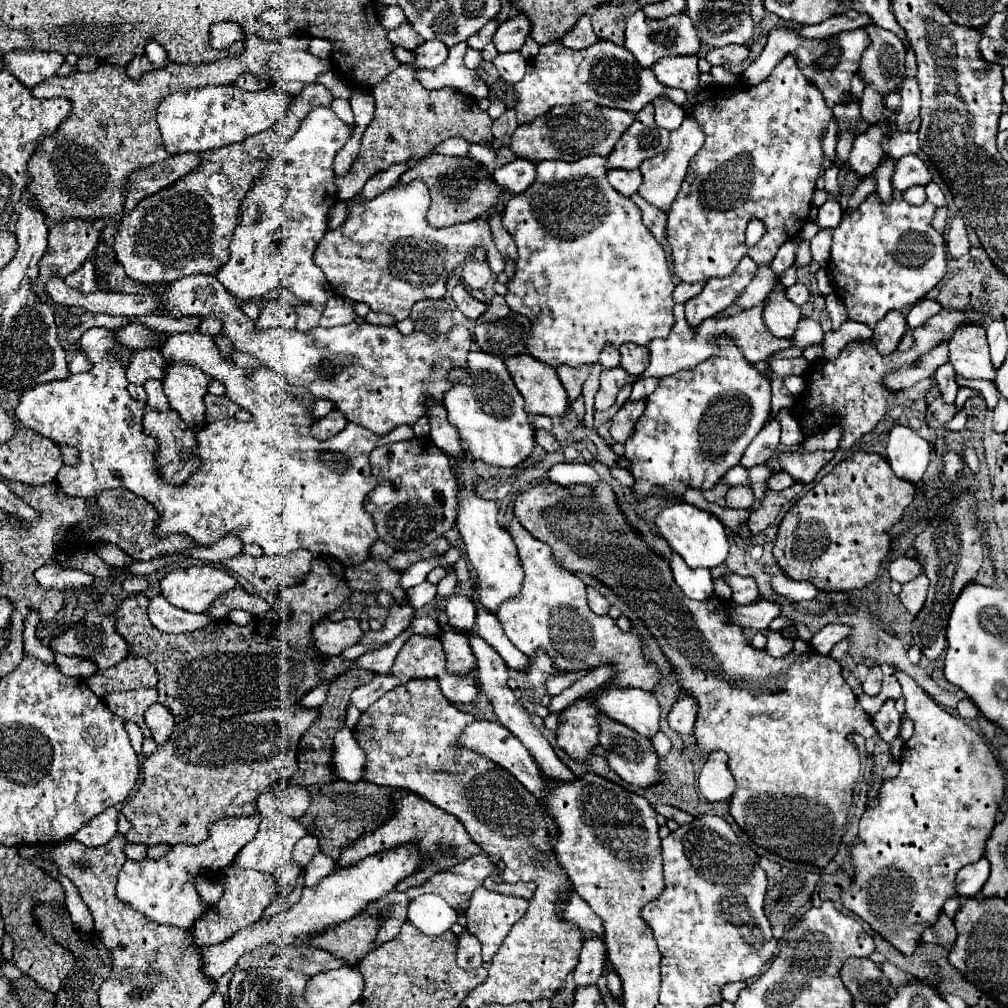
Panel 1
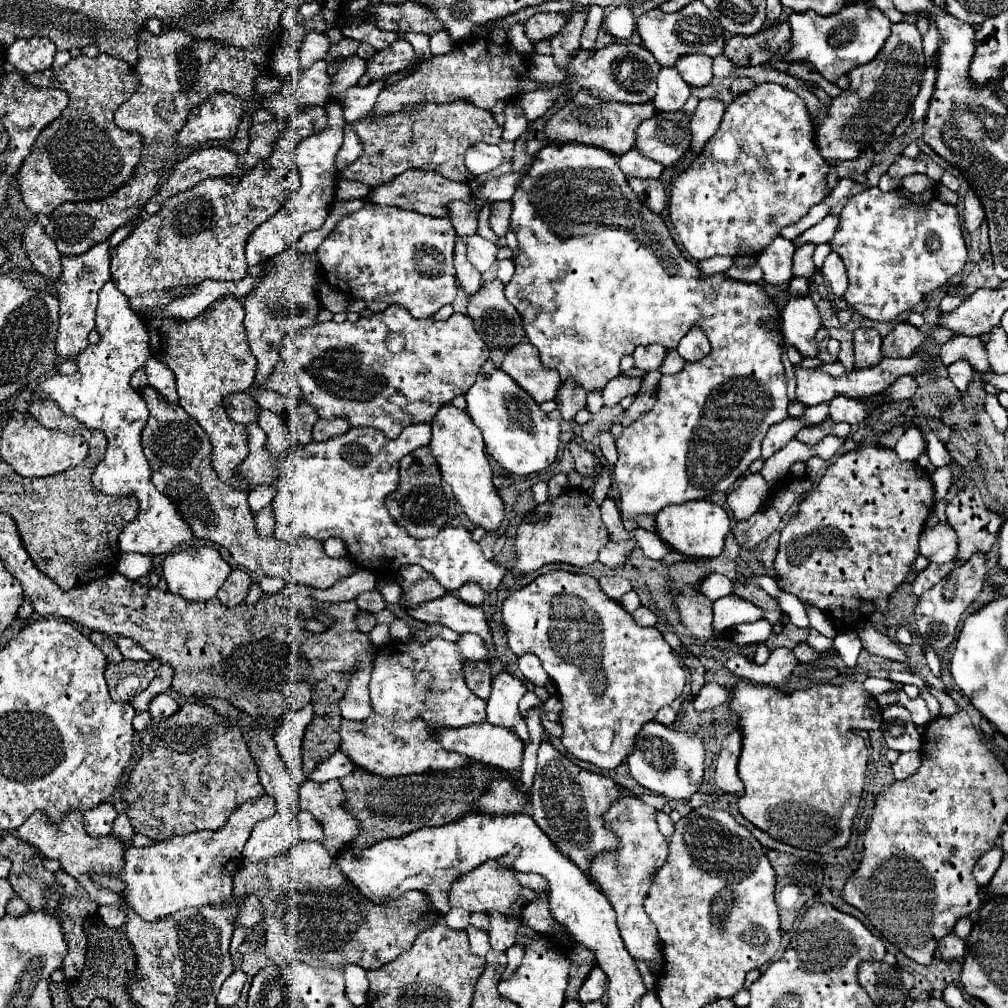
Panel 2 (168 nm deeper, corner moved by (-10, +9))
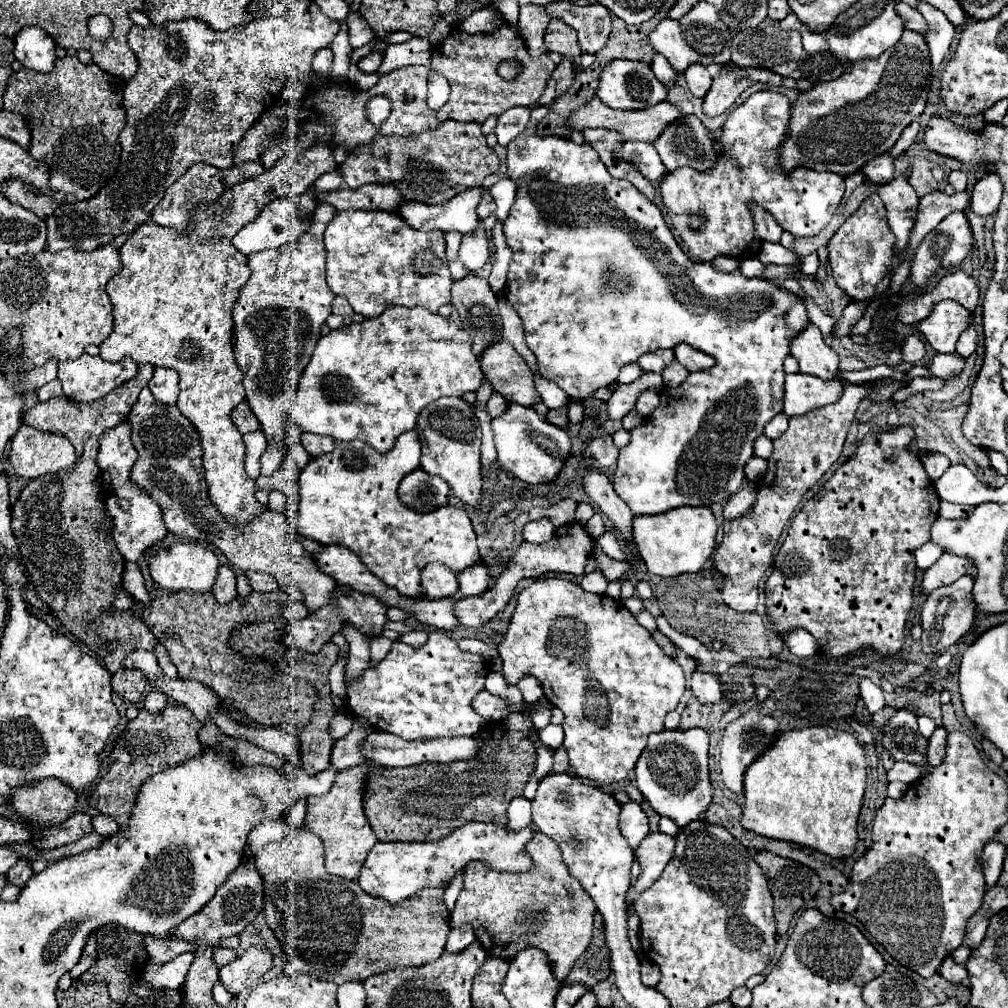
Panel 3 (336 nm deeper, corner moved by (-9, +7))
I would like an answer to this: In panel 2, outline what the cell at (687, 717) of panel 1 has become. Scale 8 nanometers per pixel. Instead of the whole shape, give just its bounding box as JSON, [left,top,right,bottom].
[694,683,730,711]

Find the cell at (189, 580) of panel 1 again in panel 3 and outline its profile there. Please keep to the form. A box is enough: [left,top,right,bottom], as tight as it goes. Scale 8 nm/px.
[149,543,219,593]

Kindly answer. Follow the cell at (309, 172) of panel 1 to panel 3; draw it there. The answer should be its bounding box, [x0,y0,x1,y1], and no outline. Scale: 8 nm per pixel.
[233,197,311,255]

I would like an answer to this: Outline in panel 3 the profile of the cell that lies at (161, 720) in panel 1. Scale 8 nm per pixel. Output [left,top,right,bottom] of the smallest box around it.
[145,691,167,713]

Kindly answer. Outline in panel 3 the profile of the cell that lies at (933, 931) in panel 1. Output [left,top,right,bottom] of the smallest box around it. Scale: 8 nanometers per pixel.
[939,955,969,983]

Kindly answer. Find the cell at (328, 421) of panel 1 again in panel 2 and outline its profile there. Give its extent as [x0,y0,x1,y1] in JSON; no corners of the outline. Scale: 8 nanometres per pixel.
[312,421,348,441]

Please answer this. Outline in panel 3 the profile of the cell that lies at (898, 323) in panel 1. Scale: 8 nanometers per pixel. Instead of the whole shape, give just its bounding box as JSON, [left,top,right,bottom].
[901,335,927,365]

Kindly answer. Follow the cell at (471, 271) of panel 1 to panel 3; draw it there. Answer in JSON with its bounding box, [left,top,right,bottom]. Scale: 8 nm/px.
[459,223,489,273]

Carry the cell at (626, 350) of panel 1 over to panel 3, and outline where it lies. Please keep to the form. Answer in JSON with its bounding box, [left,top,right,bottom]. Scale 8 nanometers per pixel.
[639,349,675,373]

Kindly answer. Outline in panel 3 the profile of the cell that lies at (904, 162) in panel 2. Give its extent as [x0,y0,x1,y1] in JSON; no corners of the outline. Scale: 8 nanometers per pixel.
[863,153,895,185]

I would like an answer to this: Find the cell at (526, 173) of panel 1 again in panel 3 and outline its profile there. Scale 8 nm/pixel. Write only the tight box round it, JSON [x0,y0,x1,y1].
[399,187,487,233]

